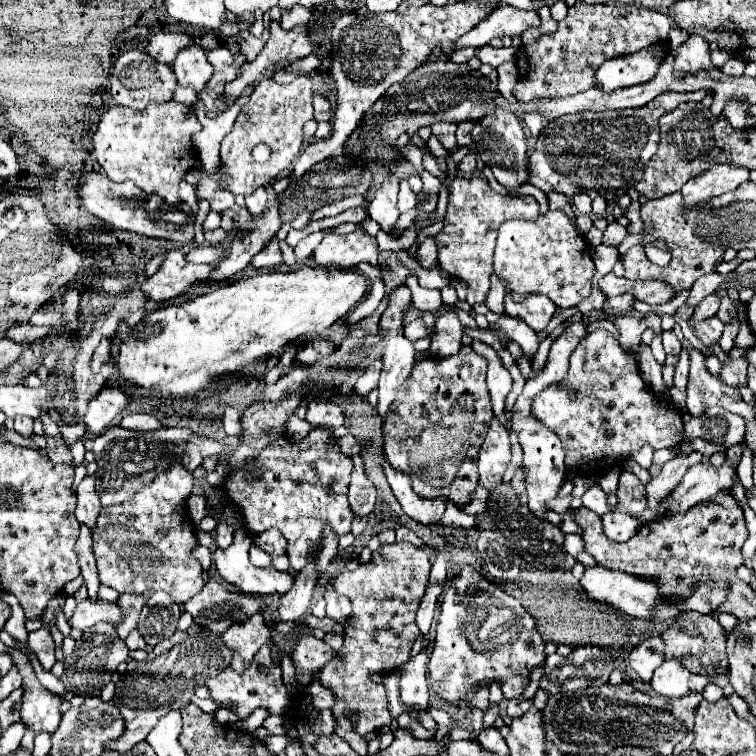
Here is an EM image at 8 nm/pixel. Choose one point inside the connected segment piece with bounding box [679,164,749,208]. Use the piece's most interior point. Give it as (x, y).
(712, 183)

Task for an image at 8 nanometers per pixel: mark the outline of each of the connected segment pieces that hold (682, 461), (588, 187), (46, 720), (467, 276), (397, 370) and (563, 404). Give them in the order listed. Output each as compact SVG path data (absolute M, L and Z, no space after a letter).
M691 452L691 454L677 454L673 460L669 460L661 472L647 484L647 508L661 512L661 500L673 490L677 488L677 484L681 482L681 476L685 476L685 472L689 470L689 466L701 462L701 454L699 452Z
M697 90L697 92L679 94L679 92L668 91L665 92L665 94L659 94L655 100L651 100L649 104L645 104L645 106L641 106L641 108L607 110L607 112L577 112L577 114L559 116L559 118L555 118L555 120L551 120L551 122L541 130L541 134L539 134L539 138L537 138L535 152L533 152L531 160L529 160L529 180L531 180L531 184L533 184L533 186L541 188L543 192L561 192L561 194L565 194L565 196L575 196L575 194L581 194L581 192L589 194L591 198L595 198L595 196L609 196L609 194L625 194L631 186L635 186L635 184L641 180L645 164L647 164L647 162L649 162L649 158L657 152L657 146L659 146L659 124L657 124L657 122L659 122L659 118L661 118L661 116L666 112L671 112L673 108L677 108L677 104L681 104L681 102L701 102L707 94L711 94L711 92L709 92L709 90Z
M9 648L7 654L13 658L13 662L17 664L19 672L23 674L23 684L25 684L25 694L23 694L23 706L21 706L21 722L25 728L33 730L33 734L39 732L55 732L61 720L61 700L57 694L45 690L35 672L31 662L27 660L27 656L21 650L13 650Z
M455 178L449 186L449 206L445 216L445 228L436 236L438 265L449 276L459 278L469 284L467 302L483 304L490 289L490 276L493 272L495 240L499 226L511 218L535 220L539 216L539 204L533 196L511 198L495 192L487 178Z
M399 286L393 290L391 298L389 298L389 308L383 312L381 316L381 324L379 324L379 338L385 342L385 354L383 354L383 372L381 372L381 380L379 380L379 406L377 406L377 414L379 418L385 422L385 416L387 416L387 410L391 406L391 402L395 400L397 396L397 390L401 388L401 384L407 380L407 376L411 374L411 368L415 364L415 348L413 348L413 342L407 340L403 336L403 316L407 312L411 304L411 290L407 286Z
M607 330L591 332L577 346L565 384L537 394L531 414L561 436L569 470L595 473L599 466L613 466L631 458L645 444L659 450L683 442L683 420L677 406L671 398L653 394L647 388L637 360L625 354Z

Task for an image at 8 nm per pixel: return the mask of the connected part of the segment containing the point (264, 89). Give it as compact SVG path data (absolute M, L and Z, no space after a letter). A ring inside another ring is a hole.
M297 76L291 84L277 84L273 78L263 80L253 92L253 96L235 120L231 134L221 142L221 186L233 196L249 196L259 186L267 186L281 172L289 170L293 158L299 154L303 144L303 124L313 118L313 94L311 80L307 76ZM257 144L267 144L273 150L273 164L255 164L251 150Z

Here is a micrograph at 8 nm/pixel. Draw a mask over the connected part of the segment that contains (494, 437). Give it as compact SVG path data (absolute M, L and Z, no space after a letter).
M493 418L487 438L479 450L479 484L493 492L493 488L501 484L509 460L509 432L499 424L497 418Z

